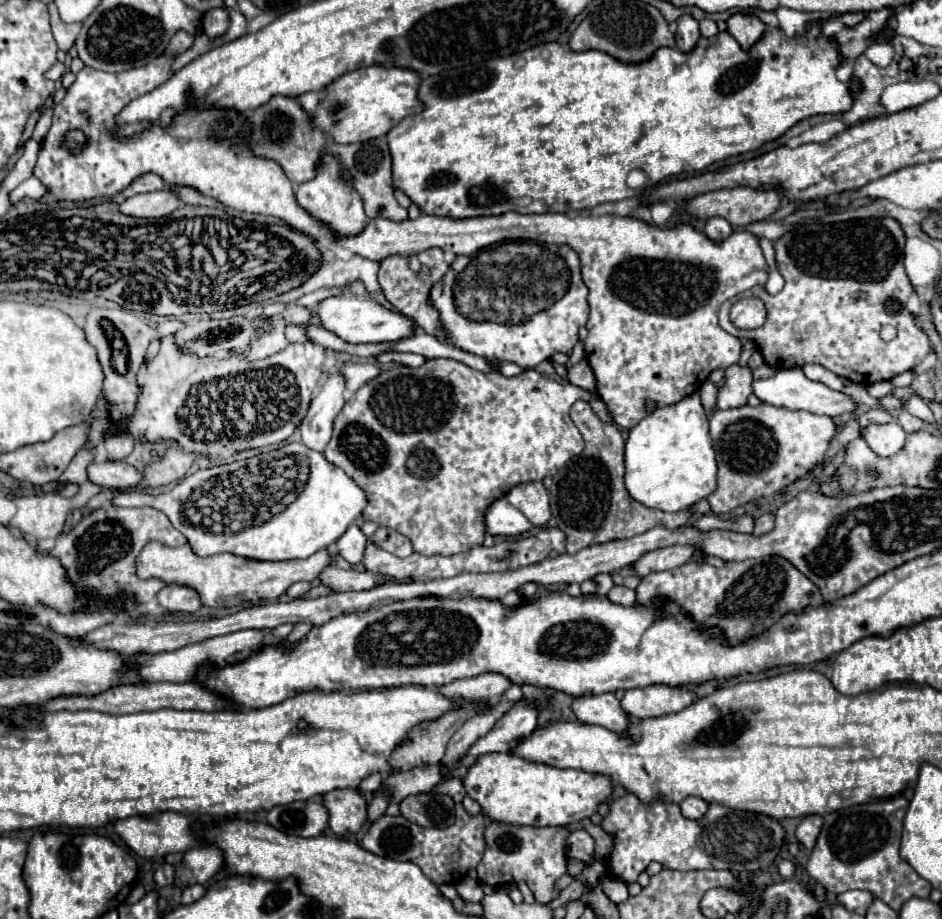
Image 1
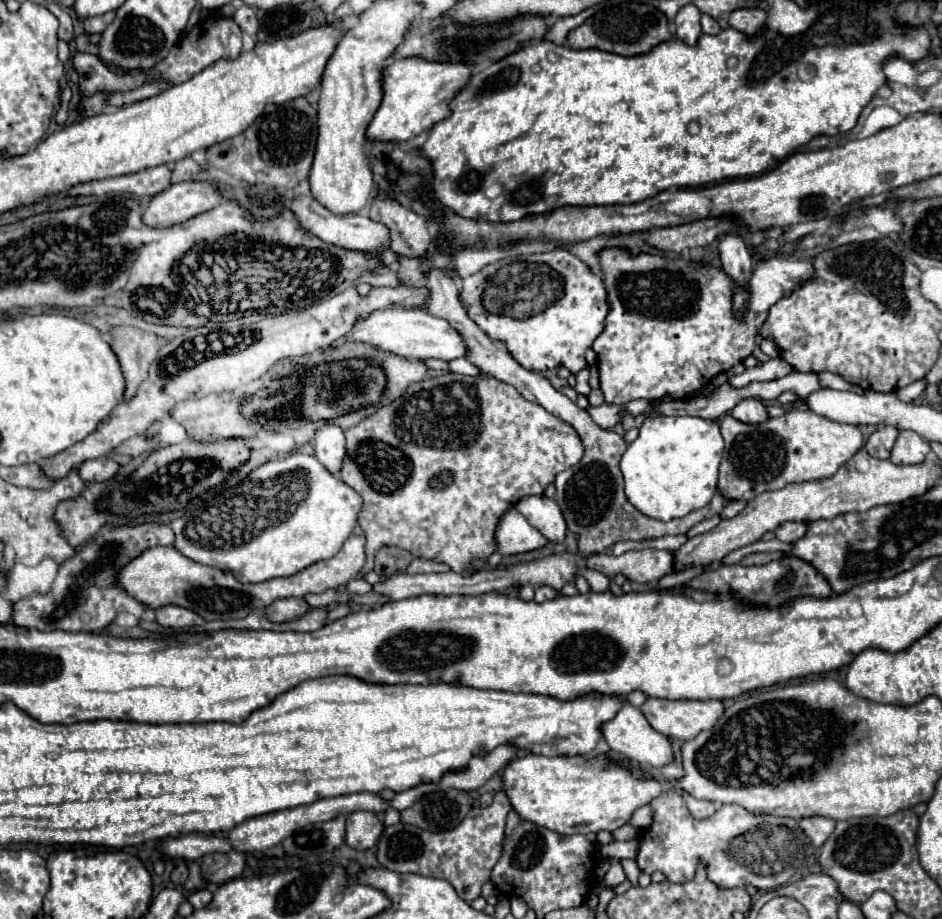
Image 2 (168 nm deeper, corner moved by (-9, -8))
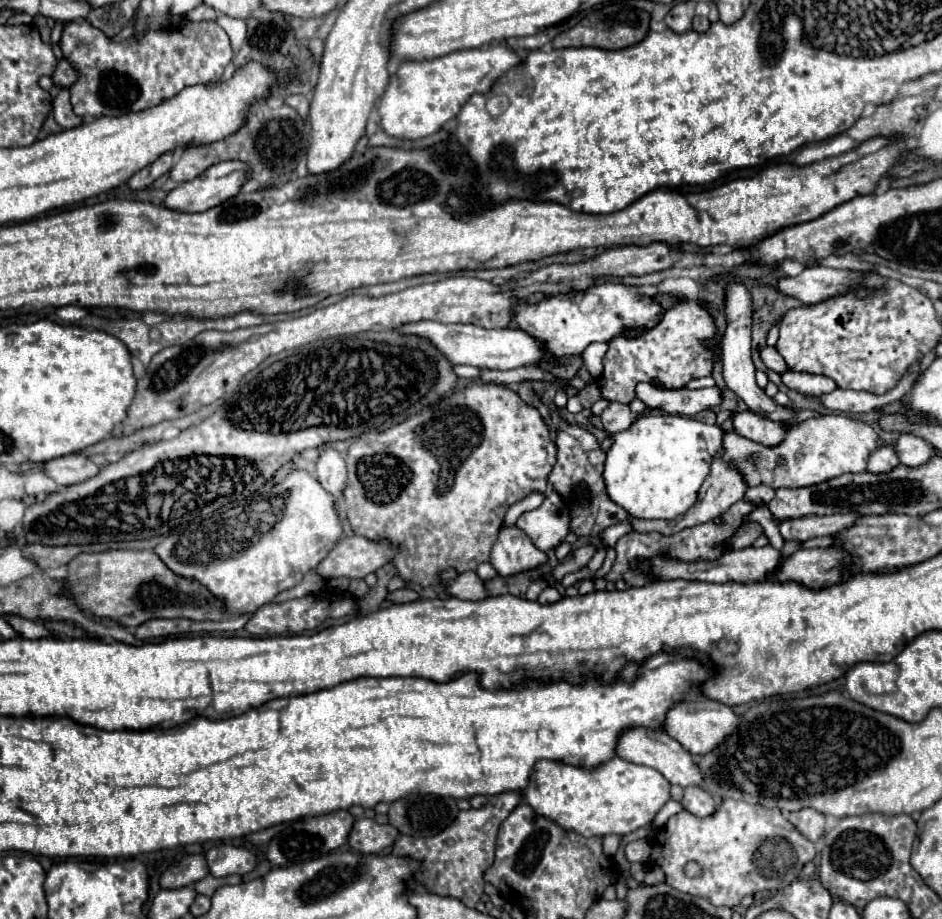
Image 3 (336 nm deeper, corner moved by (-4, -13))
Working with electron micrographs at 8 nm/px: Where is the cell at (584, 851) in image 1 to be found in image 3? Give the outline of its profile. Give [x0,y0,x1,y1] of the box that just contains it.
[625,839,651,863]

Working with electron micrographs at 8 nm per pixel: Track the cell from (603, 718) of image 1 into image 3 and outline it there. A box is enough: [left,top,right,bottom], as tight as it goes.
[617,727,703,787]

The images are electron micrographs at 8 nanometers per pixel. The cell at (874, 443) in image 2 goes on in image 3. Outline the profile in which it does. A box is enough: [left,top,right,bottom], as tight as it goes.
[867,445,899,475]

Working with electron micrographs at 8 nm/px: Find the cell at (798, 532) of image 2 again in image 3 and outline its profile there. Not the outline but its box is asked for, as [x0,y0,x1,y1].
[779,515,861,541]

